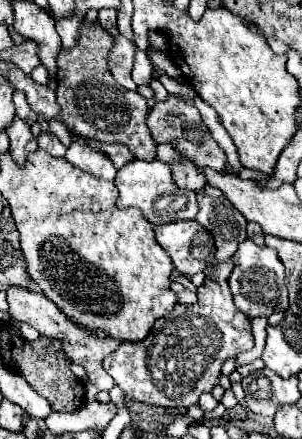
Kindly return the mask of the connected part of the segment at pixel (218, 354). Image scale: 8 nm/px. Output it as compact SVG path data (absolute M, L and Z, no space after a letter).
M233 262L217 264L211 280L197 290L197 302L191 306L177 304L169 316L159 318L145 340L123 342L113 354L103 360L105 372L127 394L127 398L185 410L199 402L201 392L211 392L219 384L221 364L229 356L237 356L253 348L249 318L237 310L229 290L229 274Z

